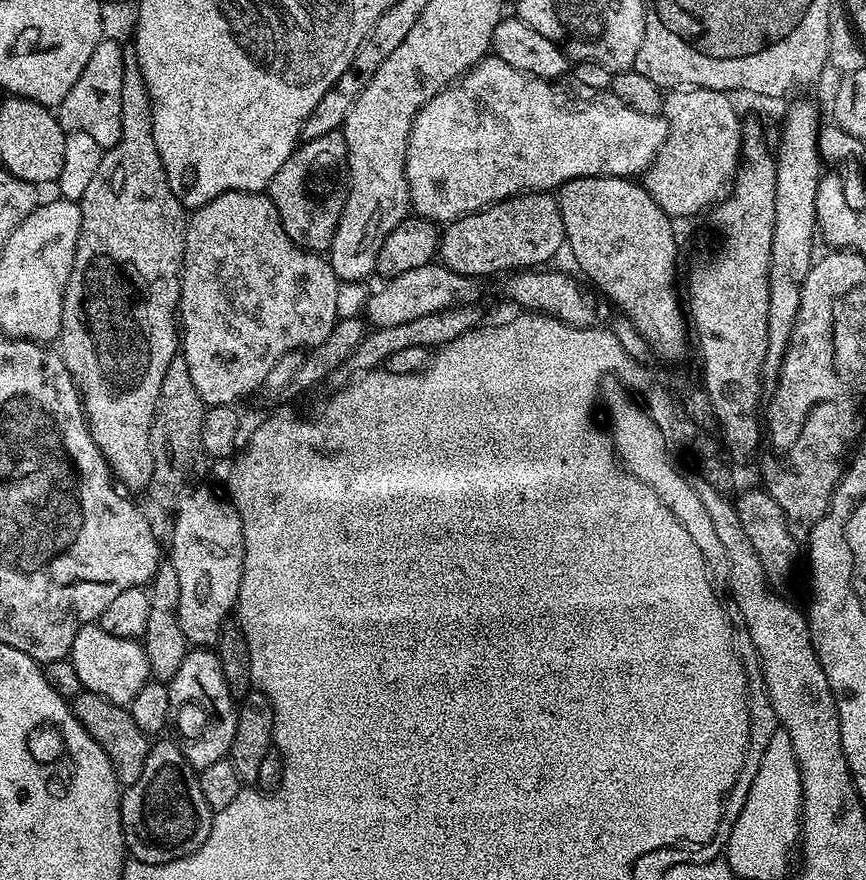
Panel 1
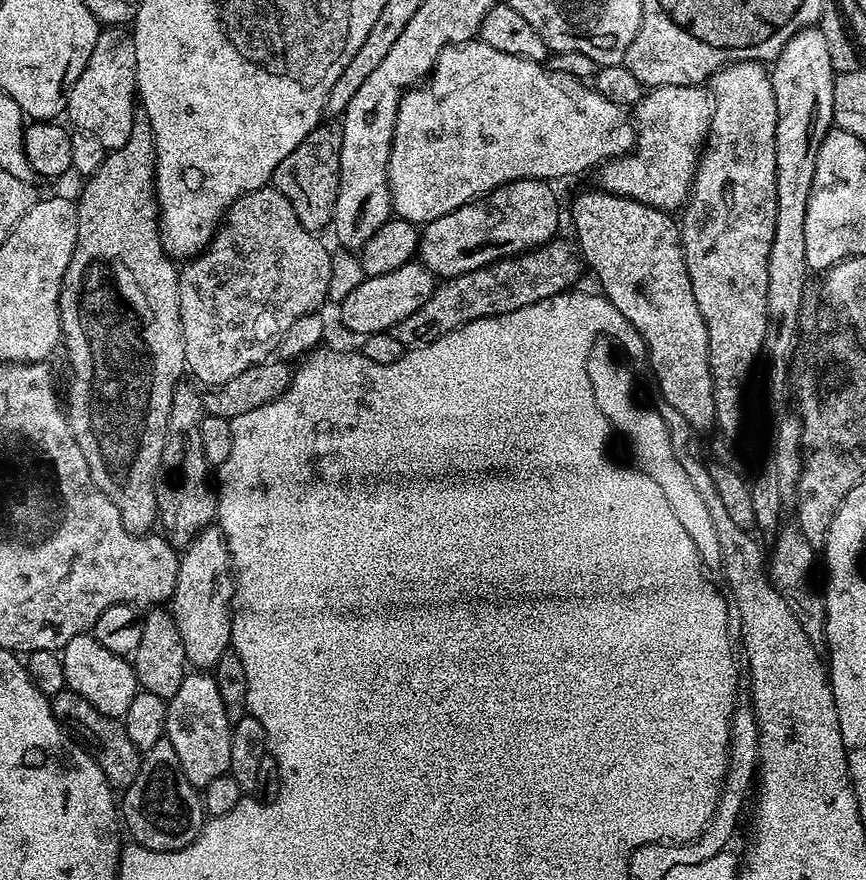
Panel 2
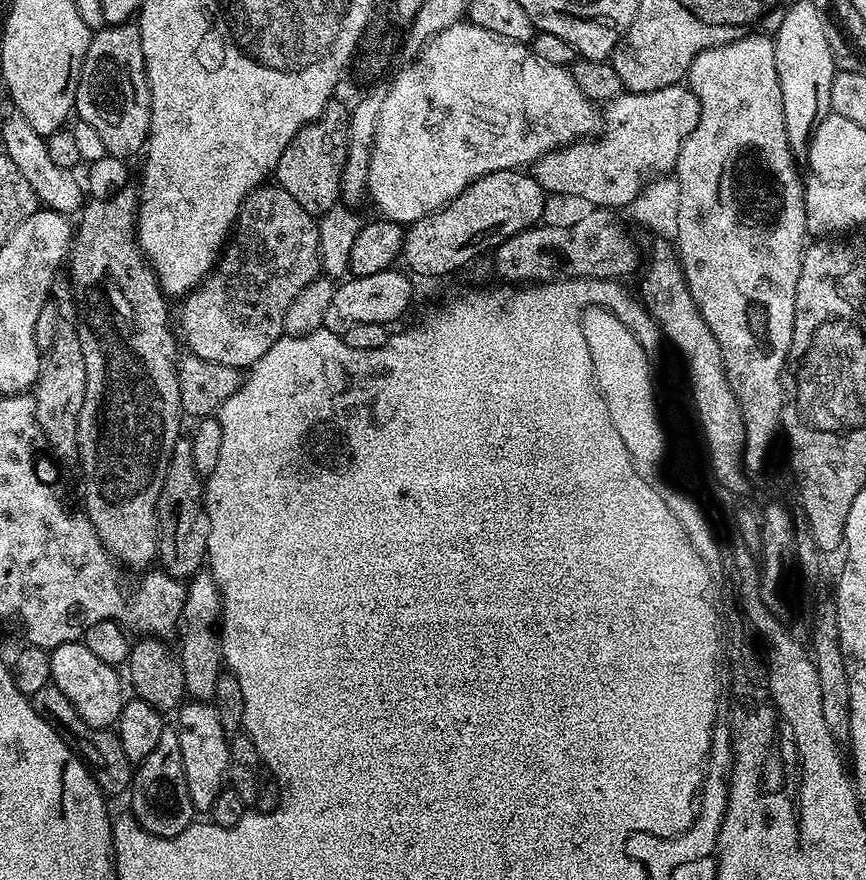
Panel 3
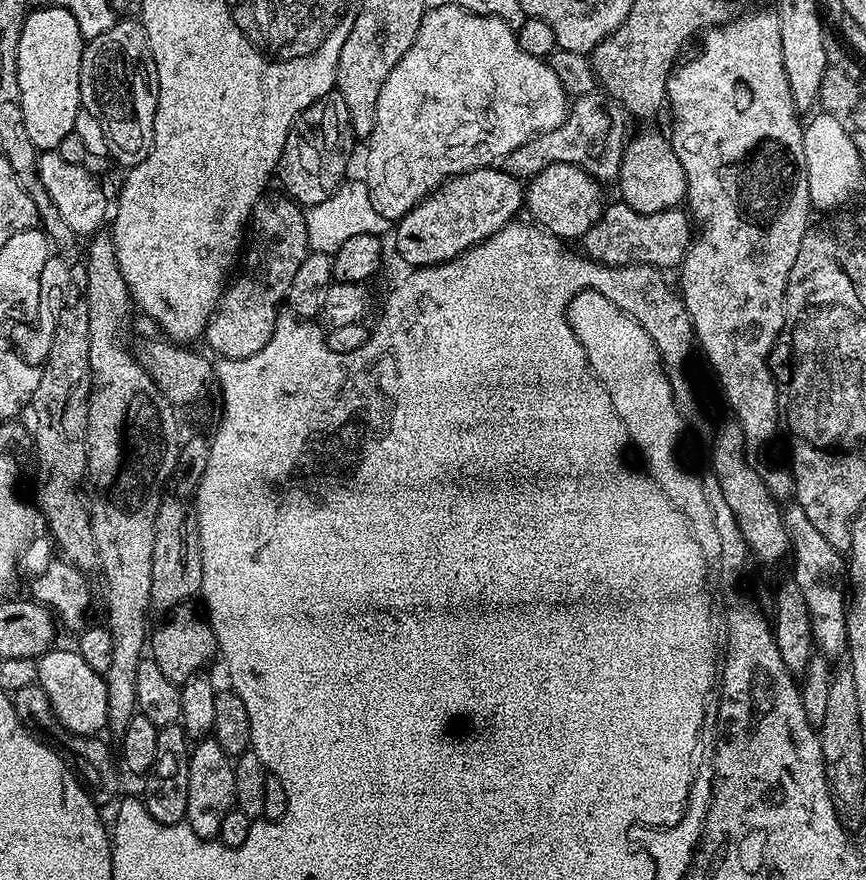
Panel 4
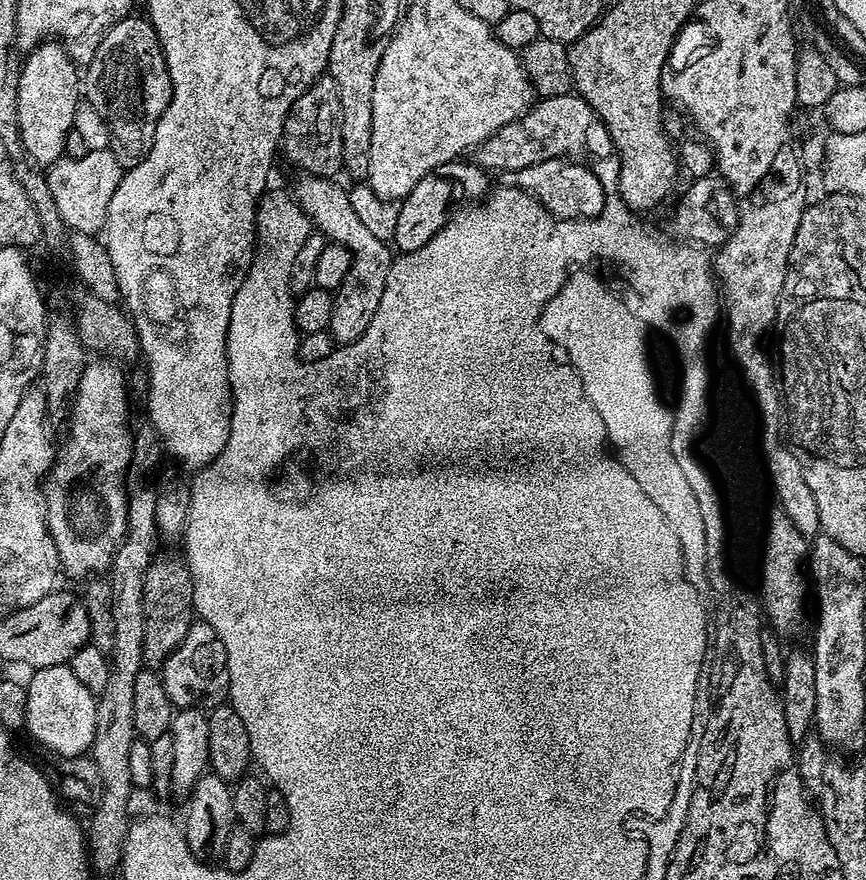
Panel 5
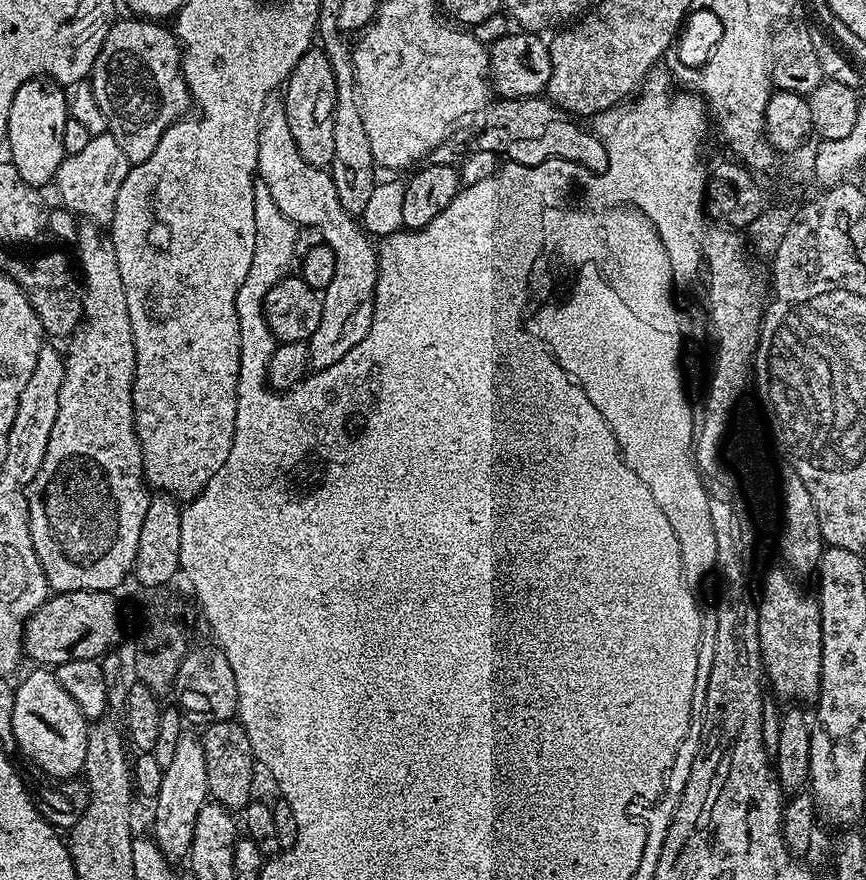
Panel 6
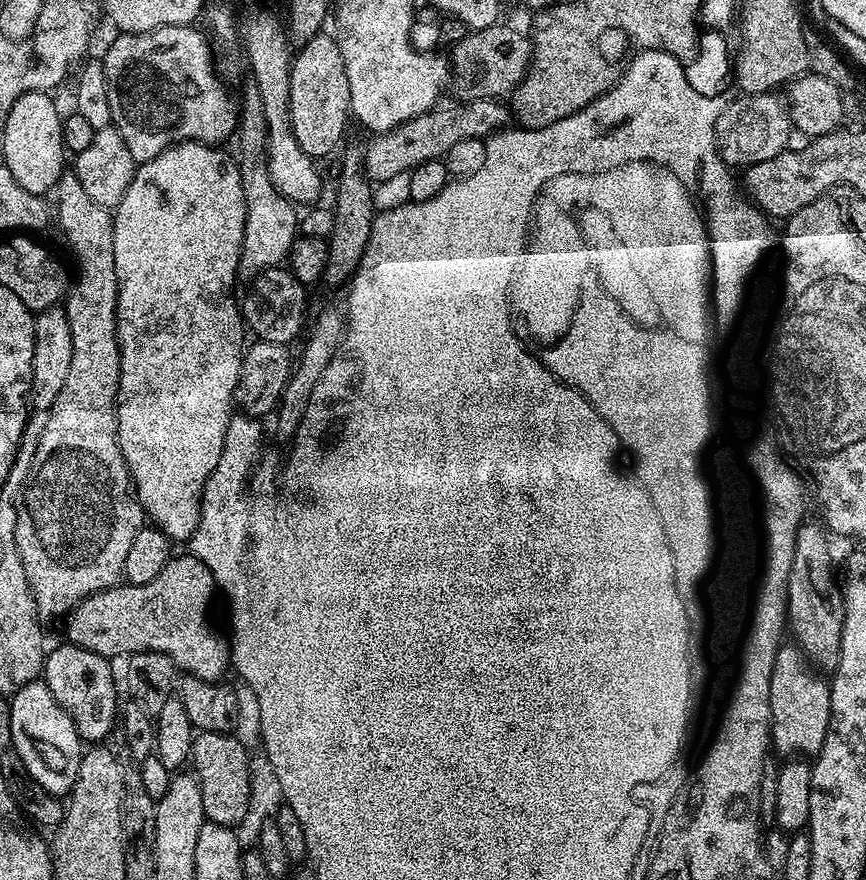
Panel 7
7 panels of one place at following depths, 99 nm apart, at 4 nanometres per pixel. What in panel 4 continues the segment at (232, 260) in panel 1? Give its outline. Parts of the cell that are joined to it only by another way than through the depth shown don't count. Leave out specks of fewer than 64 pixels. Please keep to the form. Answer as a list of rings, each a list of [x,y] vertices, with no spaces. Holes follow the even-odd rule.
[[[291,198],[268,199],[257,200],[252,208],[238,271],[225,287],[216,303],[216,311],[204,329],[203,339],[208,340],[217,357],[225,360],[241,360],[262,350],[276,325],[276,317],[285,303],[294,273],[310,251],[301,205]]]

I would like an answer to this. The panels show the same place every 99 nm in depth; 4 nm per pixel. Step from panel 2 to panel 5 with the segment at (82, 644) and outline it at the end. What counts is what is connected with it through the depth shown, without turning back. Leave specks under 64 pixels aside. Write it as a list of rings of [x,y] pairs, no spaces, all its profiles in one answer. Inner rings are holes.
[[[68,664],[37,668],[26,680],[28,697],[24,728],[44,748],[57,752],[60,758],[82,756],[91,749],[96,725],[96,696],[78,682]]]

